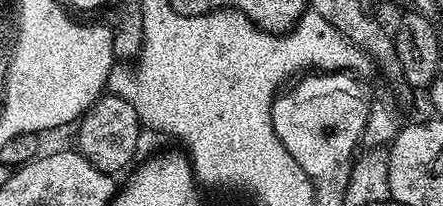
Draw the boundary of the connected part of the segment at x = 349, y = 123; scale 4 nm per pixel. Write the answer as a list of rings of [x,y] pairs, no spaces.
[[[321,71],[300,79],[304,78],[289,92],[281,91],[273,99],[274,134],[278,134],[290,158],[294,158],[298,166],[302,166],[305,174],[309,178],[317,178],[316,176],[323,174],[324,168],[334,167],[336,160],[340,164],[349,163],[344,151],[361,143],[368,121],[370,100],[369,97],[364,97],[364,92],[356,81],[359,79],[347,71]]]

